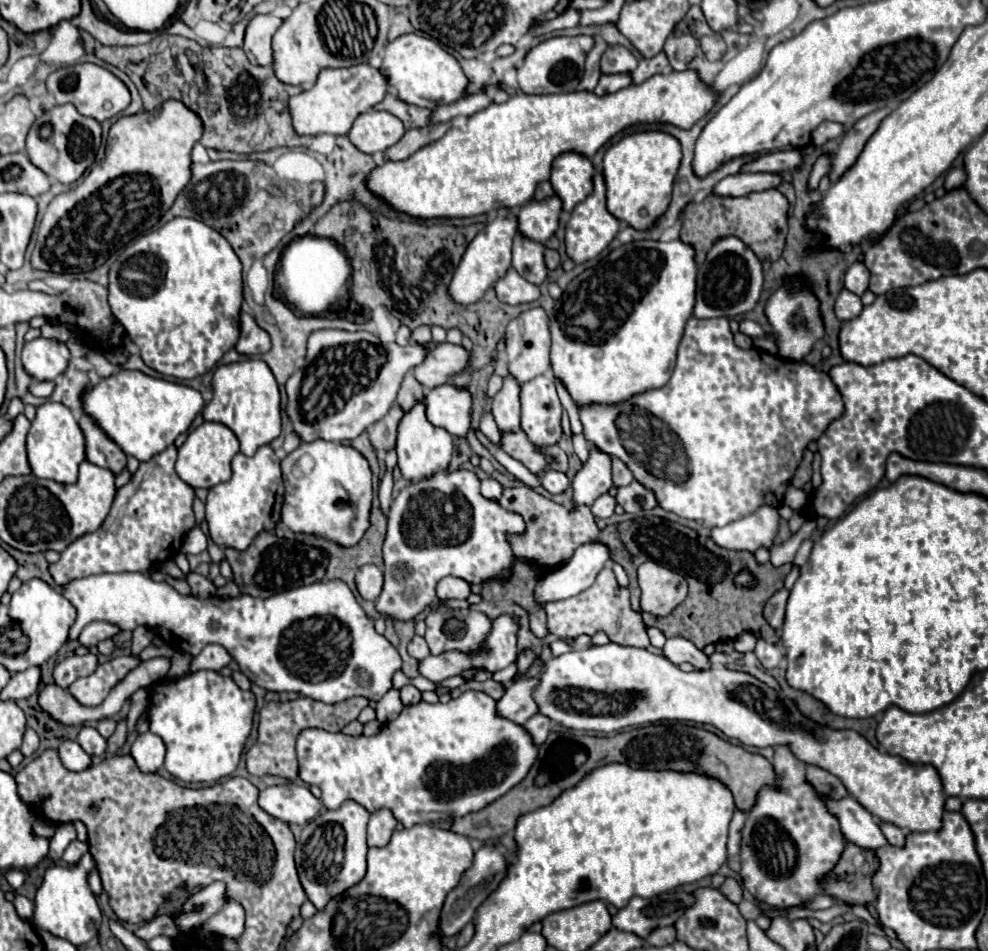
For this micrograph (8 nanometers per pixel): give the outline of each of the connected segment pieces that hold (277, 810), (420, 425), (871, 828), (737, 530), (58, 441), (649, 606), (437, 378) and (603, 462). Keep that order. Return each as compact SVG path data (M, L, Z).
M278 785L260 793L260 807L280 821L306 825L320 813L322 803L310 793L308 787Z
M420 403L410 413L406 413L400 421L396 451L398 451L398 467L402 471L402 477L406 481L422 481L422 479L430 479L434 473L442 473L448 469L454 451L454 439L448 431L428 423L424 415L424 403Z
M822 793L816 795L824 801L826 809L834 817L838 817L840 831L850 843L864 849L880 849L888 845L888 839L884 837L876 817L868 809L864 809L852 795L842 799L830 799Z
M758 507L754 513L732 521L724 527L712 527L712 539L724 549L744 549L756 551L760 547L770 547L778 531L778 511L774 507Z
M44 403L36 409L36 417L26 439L26 453L32 475L40 479L52 479L56 483L76 483L78 465L84 461L84 435L66 405Z
M654 561L638 567L638 583L642 589L642 611L652 615L668 615L676 605L686 599L686 579Z
M442 343L428 349L424 361L414 367L414 377L420 385L432 389L444 385L444 379L448 379L452 371L460 371L468 361L470 353L462 345Z
M590 451L590 459L572 479L572 507L590 507L600 495L608 493L610 487L610 457L600 455L600 451Z

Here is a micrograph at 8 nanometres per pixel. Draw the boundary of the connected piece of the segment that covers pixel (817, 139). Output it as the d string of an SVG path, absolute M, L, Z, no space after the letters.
M826 121L826 123L822 123L822 125L812 133L812 145L814 145L814 147L822 147L826 141L840 137L842 131L844 131L844 127L842 127L840 123Z

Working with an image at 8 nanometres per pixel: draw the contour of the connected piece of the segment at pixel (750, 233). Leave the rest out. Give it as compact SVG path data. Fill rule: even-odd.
M768 189L762 193L752 193L744 197L716 197L706 195L702 203L690 203L682 215L682 241L690 243L696 249L696 263L706 259L706 253L722 237L742 239L760 261L776 261L782 255L786 239L786 215L788 199L778 189Z

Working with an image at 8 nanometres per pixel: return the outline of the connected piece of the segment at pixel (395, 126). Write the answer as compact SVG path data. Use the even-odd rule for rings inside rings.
M368 109L358 115L348 137L362 153L384 153L388 145L394 145L406 133L402 121L388 111Z

